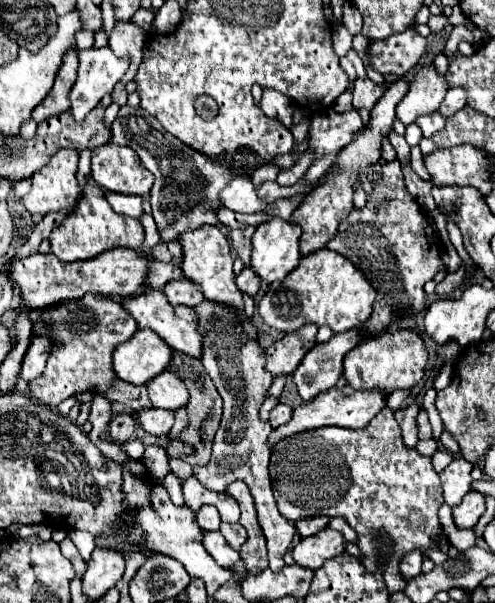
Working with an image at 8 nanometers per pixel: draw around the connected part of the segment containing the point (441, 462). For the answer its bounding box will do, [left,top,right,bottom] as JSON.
[432,450,452,472]

